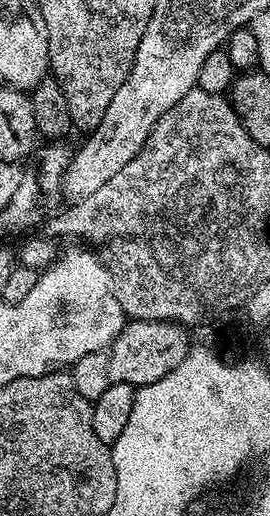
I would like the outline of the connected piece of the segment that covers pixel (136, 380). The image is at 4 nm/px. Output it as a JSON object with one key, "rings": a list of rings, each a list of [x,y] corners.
{"rings":[[[131,319],[109,348],[111,382],[128,383],[130,387],[138,389],[153,385],[153,381],[161,381],[161,377],[173,373],[173,369],[177,369],[177,365],[181,365],[190,353],[193,340],[186,334],[190,335],[177,323]]]}

